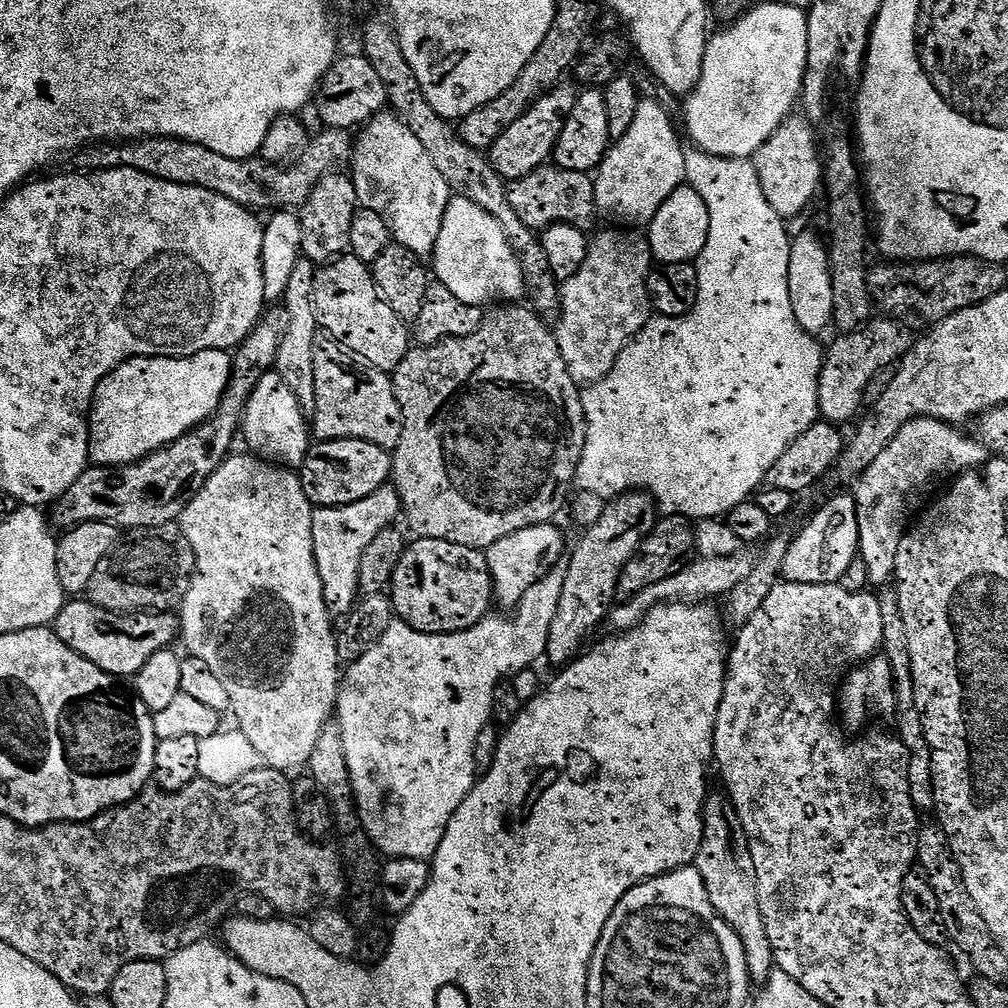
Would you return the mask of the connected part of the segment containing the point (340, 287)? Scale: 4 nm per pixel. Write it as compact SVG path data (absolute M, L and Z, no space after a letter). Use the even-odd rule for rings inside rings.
M345 254L321 267L315 273L315 305L319 323L323 331L328 331L333 341L339 342L347 351L353 352L361 360L370 362L374 367L381 368L383 372L392 374L400 364L407 359L410 345L410 328L400 315L384 301L380 295L380 288L376 284L373 269L361 262L354 254Z

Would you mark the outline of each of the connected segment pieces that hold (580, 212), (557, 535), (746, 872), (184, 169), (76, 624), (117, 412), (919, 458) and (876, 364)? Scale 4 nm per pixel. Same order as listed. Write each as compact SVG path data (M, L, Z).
M545 166L537 172L511 181L508 201L515 209L525 229L543 230L555 224L573 224L576 228L587 229L592 219L597 219L596 185L593 177L572 168Z
M555 523L535 524L522 530L517 536L508 536L505 540L494 542L486 550L488 569L492 572L494 596L504 604L519 605L520 599L537 584L543 576L557 567L560 555L564 552L564 536L556 529Z
M709 795L704 805L704 841L700 843L700 854L696 857L694 864L704 875L712 904L739 934L744 953L747 956L747 966L751 972L751 977L756 980L758 978L765 979L775 967L775 948L770 942L769 931L766 930L765 916L761 906L760 876L756 873L756 863L748 845L748 831L742 826L735 803L727 795Z
M324 130L321 136L307 141L307 147L291 162L281 166L269 163L263 158L239 160L226 158L206 146L194 142L171 138L145 138L135 142L124 142L119 146L96 146L85 151L84 168L103 170L106 168L133 168L139 172L149 172L160 180L175 184L198 186L214 194L222 194L243 208L249 210L300 210L307 204L312 191L326 176L333 175L339 164L353 159L354 136L348 130Z
M72 598L56 615L54 631L62 642L66 642L66 646L70 646L70 650L94 662L94 666L117 678L132 678L142 670L142 666L146 666L151 656L169 647L172 639L177 639L178 620L167 612L121 614L102 608L88 598Z
M219 348L202 350L193 356L136 356L119 364L96 388L94 407L90 413L91 463L105 468L137 464L213 419L217 415L216 407L232 380L232 356L231 351Z
M912 420L902 426L890 446L886 446L886 450L882 450L882 454L878 454L857 479L861 479L854 491L862 531L859 555L874 583L893 583L900 543L910 528L908 519L912 516L912 500L908 496L924 496L935 480L944 480L947 476L956 478L988 463L988 449L979 439L963 436L960 430L942 420Z
M873 319L867 326L841 335L844 337L837 342L836 352L827 353L826 367L820 372L820 414L827 423L845 426L852 419L855 421L856 411L864 404L868 380L874 379L892 363L895 365L913 347L914 336L904 329L905 325L901 321L883 319Z

